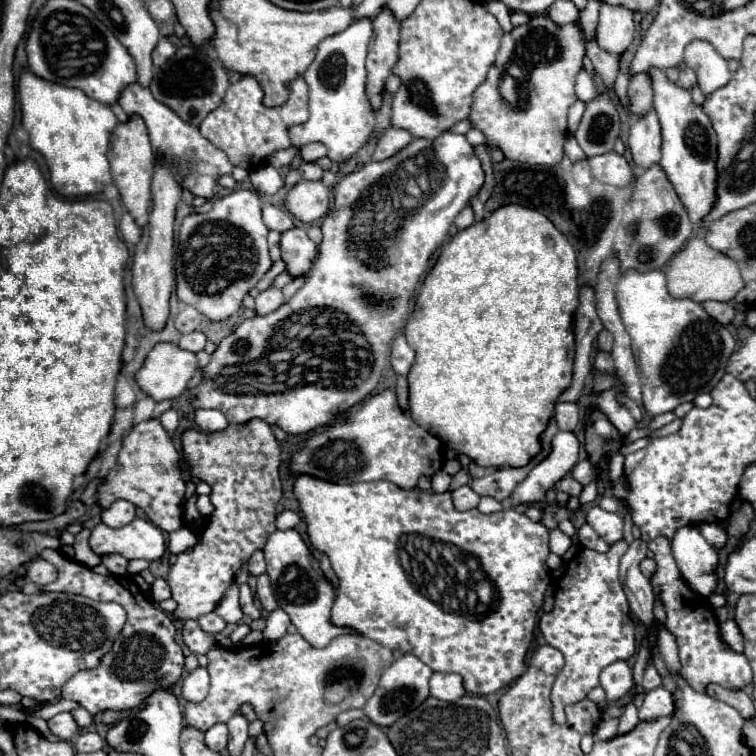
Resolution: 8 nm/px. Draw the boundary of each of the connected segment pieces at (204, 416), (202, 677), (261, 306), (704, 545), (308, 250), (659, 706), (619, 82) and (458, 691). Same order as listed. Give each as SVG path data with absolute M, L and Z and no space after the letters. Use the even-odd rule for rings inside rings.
M197 410L195 422L203 432L219 432L229 426L229 422L221 410Z
M197 668L189 672L183 680L183 698L189 702L199 702L209 692L209 672L207 668Z
M271 286L271 288L267 288L265 292L261 292L255 298L255 312L257 312L257 316L265 316L265 314L277 310L281 304L283 304L281 290L277 290L277 288Z
M683 526L671 540L673 558L683 574L683 580L701 596L709 596L717 584L717 552L701 536L695 526Z
M291 228L291 230L287 230L287 232L281 234L281 260L287 266L287 270L285 270L287 274L291 274L291 276L307 274L311 270L315 258L317 258L317 244L313 244L307 238L307 234L305 234L303 228Z
M653 688L645 694L645 702L639 708L639 720L657 720L673 714L673 698L665 688Z
M619 72L619 74L617 74L617 80L615 80L615 92L617 92L619 100L621 100L625 106L629 106L629 98L627 98L627 84L629 84L629 78L627 78L623 72Z
M435 672L431 676L429 686L431 686L431 696L445 700L445 702L457 702L461 696L467 694L463 690L463 678L459 678L459 674Z

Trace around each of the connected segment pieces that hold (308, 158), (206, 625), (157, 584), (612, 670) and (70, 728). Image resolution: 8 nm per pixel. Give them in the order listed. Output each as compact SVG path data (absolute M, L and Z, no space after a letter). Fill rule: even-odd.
M315 142L315 144L303 146L303 148L299 150L299 154L301 154L301 158L303 158L305 162L315 162L315 160L319 160L319 158L323 158L323 156L327 154L327 148L325 148L323 144Z
M215 612L203 614L203 616L199 618L199 624L201 624L201 628L203 628L205 632L209 632L209 634L213 634L213 632L223 632L225 626L227 626L227 622L225 622L223 618L219 618Z
M157 578L151 586L153 586L153 600L155 602L171 598L171 590L169 590L169 586L167 586L167 582L163 578Z
M613 662L611 666L603 668L603 674L599 676L599 680L603 690L607 692L607 698L619 700L633 686L631 666L627 662Z
M61 712L61 714L53 716L51 720L47 720L47 724L49 724L49 730L55 736L59 736L61 740L71 740L79 730L79 726L77 726L77 722L75 722L71 712Z

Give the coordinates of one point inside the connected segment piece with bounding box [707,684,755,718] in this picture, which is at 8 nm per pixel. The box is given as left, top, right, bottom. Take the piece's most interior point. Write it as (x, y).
(738, 699)

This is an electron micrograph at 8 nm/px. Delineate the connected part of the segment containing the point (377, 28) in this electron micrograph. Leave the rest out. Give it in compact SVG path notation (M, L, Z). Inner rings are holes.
M383 6L383 10L373 18L373 36L367 54L367 94L373 110L379 110L385 78L391 74L391 68L397 62L399 30L399 18L395 18L395 14Z

